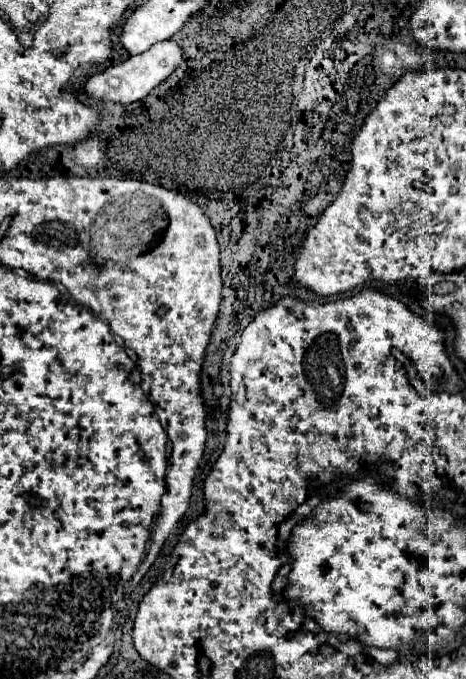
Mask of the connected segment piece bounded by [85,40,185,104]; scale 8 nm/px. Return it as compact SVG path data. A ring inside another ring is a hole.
M163 40L163 42L153 44L149 50L145 50L145 54L143 52L135 54L129 60L125 60L121 64L113 64L107 70L91 76L85 90L95 100L113 100L119 104L129 104L129 102L145 98L155 86L159 86L163 80L167 80L175 72L175 68L183 62L185 62L183 48L173 40Z

